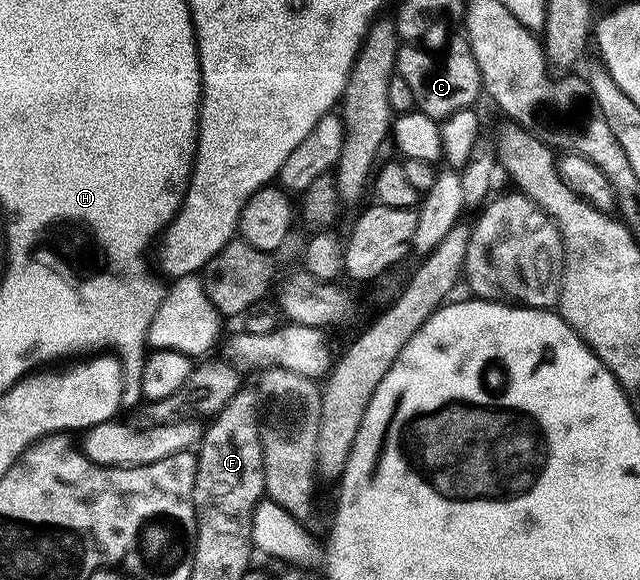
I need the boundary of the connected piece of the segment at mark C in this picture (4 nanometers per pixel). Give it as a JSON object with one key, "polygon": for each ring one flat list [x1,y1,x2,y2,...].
{"polygon":[[466,37,459,39,444,54,430,54,423,48,403,48,399,51,397,74,403,77,413,92,418,113,436,120,446,120,457,112,478,107,479,97,484,97,481,69,474,59,473,49]]}

